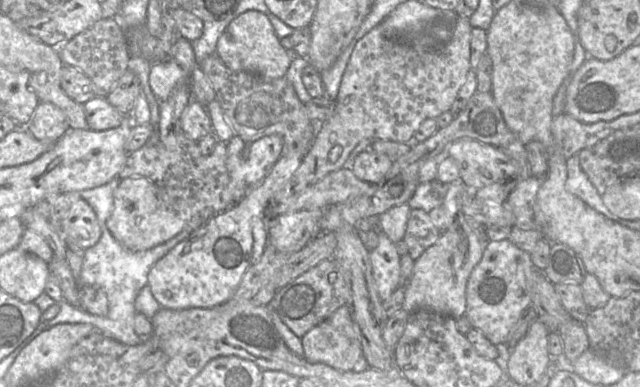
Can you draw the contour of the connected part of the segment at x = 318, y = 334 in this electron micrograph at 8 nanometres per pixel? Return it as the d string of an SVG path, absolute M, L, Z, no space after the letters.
M338 308L326 321L312 328L301 337L304 358L322 363L339 371L353 371L356 362L363 357L361 340L349 308Z

